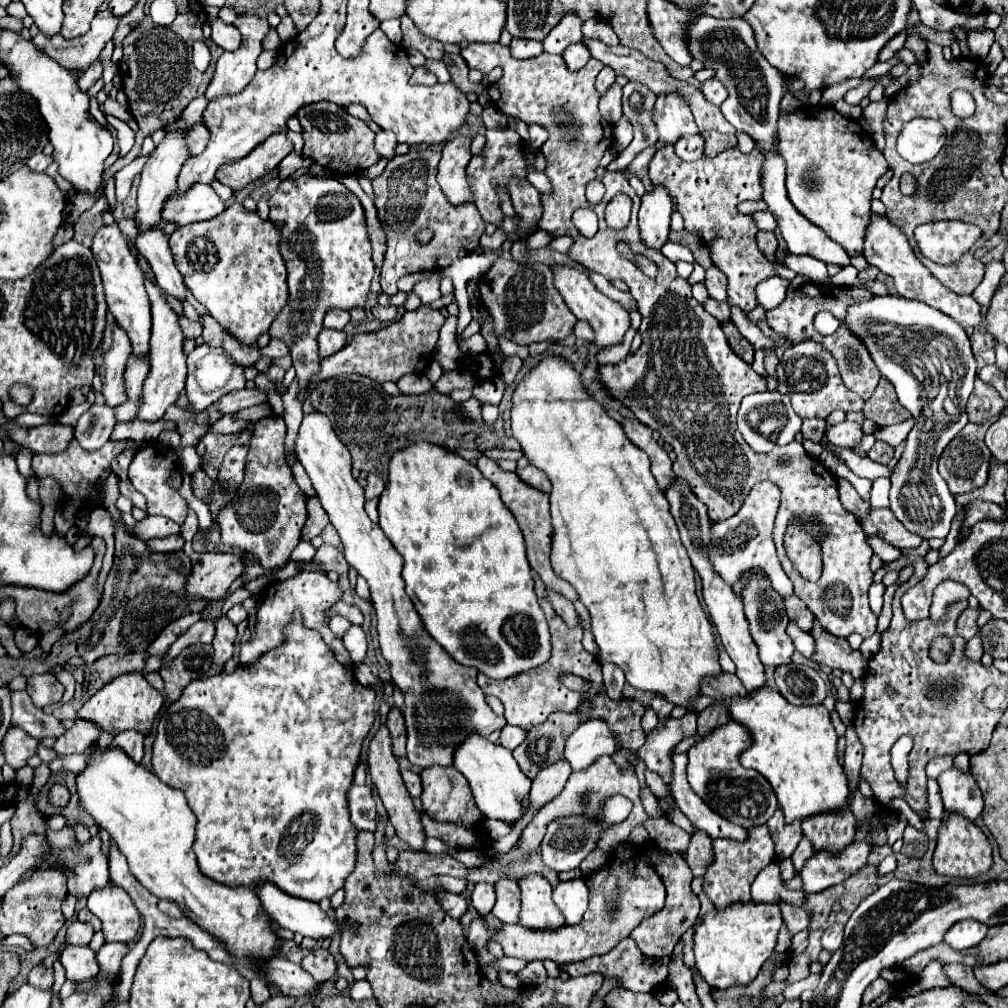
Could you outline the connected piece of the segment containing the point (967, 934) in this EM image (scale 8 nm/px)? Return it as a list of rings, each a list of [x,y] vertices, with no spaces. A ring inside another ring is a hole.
[[[959,920],[945,932],[943,942],[953,950],[967,950],[971,946],[977,946],[987,936],[987,930],[989,928],[983,922]]]

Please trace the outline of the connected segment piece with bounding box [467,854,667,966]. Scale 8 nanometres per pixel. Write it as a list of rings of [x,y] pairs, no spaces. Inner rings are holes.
[[[635,854],[631,858],[615,856],[611,862],[603,864],[599,870],[585,878],[589,888],[589,908],[583,920],[575,926],[561,926],[561,930],[533,930],[521,924],[499,924],[497,928],[487,928],[483,916],[477,916],[469,924],[467,942],[473,950],[483,948],[487,942],[499,942],[505,956],[517,956],[525,960],[553,960],[557,964],[581,962],[597,954],[607,954],[619,940],[627,938],[643,918],[655,914],[663,908],[667,890],[657,870],[649,864],[645,854]]]

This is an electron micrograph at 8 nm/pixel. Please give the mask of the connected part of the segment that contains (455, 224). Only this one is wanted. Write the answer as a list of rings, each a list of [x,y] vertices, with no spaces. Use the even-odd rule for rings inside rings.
[[[411,148],[407,154],[391,158],[387,168],[383,170],[383,174],[379,174],[373,180],[375,208],[377,208],[377,214],[379,214],[381,226],[385,230],[385,236],[387,236],[387,250],[385,250],[385,260],[383,260],[383,268],[381,268],[381,288],[389,296],[397,294],[397,280],[401,280],[403,276],[415,274],[415,272],[432,272],[445,269],[455,258],[471,254],[477,248],[479,238],[485,230],[485,222],[483,222],[475,204],[467,202],[467,204],[457,204],[455,206],[445,198],[445,194],[443,194],[443,190],[439,188],[439,182],[437,182],[439,160],[441,160],[439,150]],[[423,228],[429,228],[433,232],[433,238],[427,244],[419,244],[417,238],[415,238],[417,230],[423,230]]]

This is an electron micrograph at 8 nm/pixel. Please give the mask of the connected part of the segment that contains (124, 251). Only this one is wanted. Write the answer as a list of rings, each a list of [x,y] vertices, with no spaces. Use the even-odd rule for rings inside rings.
[[[117,224],[101,226],[93,238],[91,252],[101,272],[109,312],[115,316],[117,324],[123,326],[123,330],[127,330],[131,344],[133,344],[133,354],[145,356],[149,352],[149,334],[151,334],[151,302],[145,290],[145,274],[139,268],[137,258],[131,256],[127,248],[127,240],[121,234],[119,226]]]

